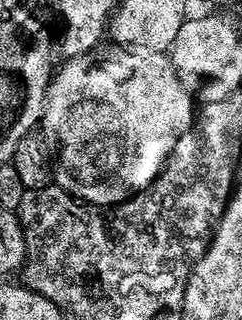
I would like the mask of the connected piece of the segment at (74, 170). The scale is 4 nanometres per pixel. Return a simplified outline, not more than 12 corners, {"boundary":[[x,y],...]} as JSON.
{"boundary":[[99,44],[55,69],[52,178],[103,208],[193,125],[169,53]]}

